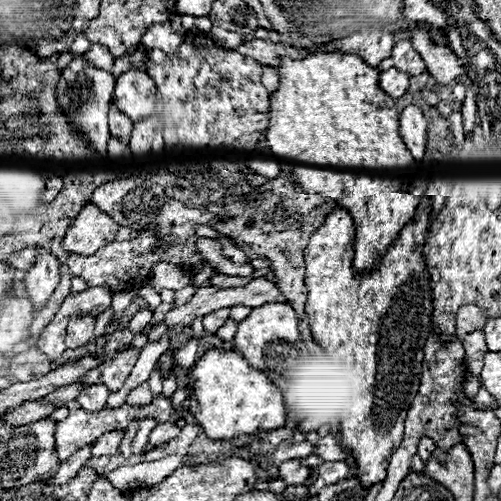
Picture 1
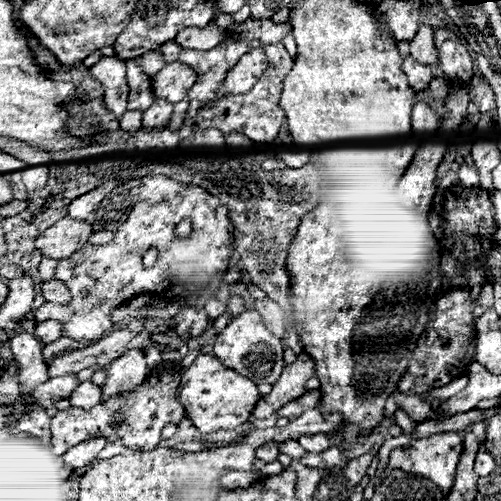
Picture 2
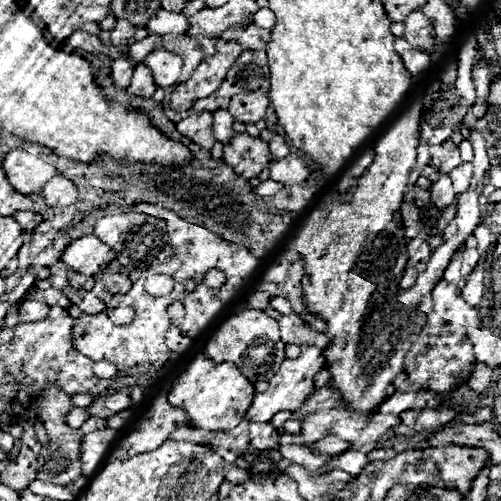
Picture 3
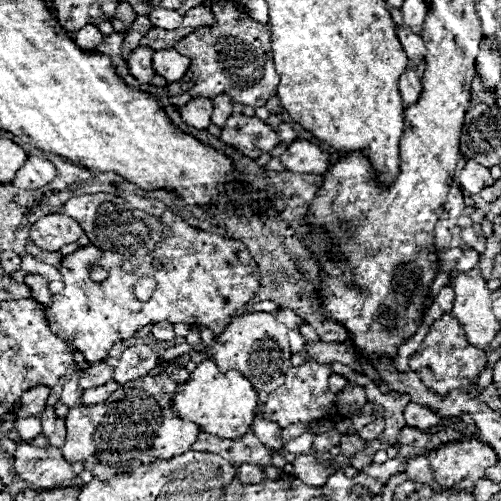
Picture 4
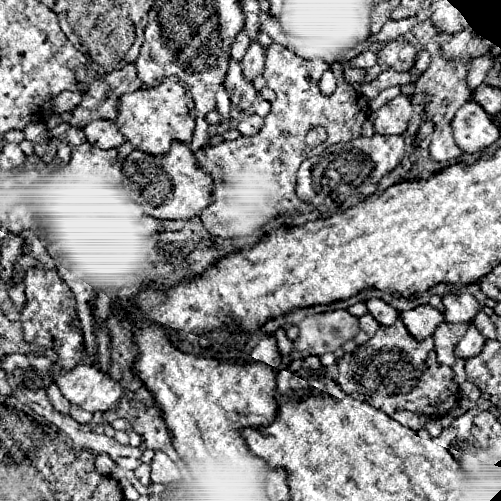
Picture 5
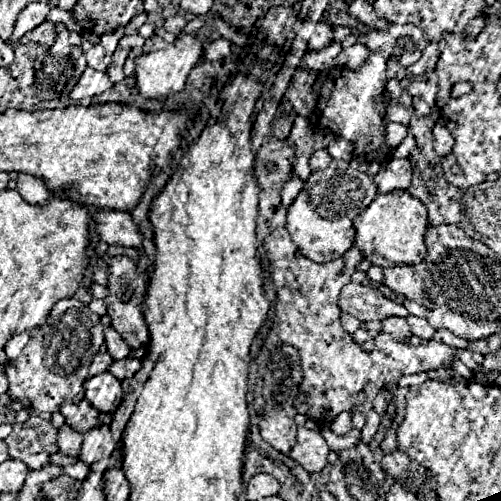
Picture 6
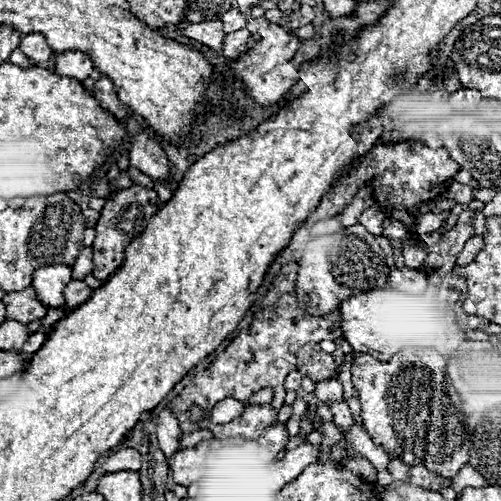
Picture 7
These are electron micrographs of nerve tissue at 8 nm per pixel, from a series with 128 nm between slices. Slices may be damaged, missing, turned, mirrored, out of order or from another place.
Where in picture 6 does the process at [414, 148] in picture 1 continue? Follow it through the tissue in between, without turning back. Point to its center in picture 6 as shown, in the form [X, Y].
[34, 190]

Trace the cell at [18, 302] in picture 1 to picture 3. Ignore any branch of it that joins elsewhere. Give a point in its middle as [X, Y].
[30, 310]

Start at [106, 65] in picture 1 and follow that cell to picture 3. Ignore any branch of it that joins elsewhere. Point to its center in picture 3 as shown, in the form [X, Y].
[148, 45]

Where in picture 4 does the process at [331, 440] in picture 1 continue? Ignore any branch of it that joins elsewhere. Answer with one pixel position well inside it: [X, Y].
[350, 445]

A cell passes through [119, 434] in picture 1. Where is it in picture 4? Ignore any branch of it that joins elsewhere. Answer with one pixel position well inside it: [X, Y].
[47, 472]

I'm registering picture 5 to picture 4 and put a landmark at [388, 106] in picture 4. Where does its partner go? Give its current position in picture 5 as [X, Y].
[272, 457]

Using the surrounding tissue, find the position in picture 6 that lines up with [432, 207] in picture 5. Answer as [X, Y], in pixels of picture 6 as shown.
[210, 447]

